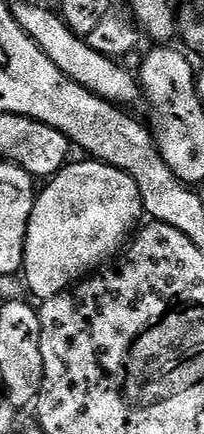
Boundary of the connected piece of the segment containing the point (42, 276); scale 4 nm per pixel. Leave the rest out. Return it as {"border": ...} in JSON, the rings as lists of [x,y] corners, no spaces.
{"border":[[[68,162],[63,170],[58,171],[48,182],[51,184],[44,191],[42,188],[35,196],[33,213],[29,217],[21,275],[25,280],[26,290],[31,290],[39,301],[60,295],[84,277],[98,272],[108,261],[114,260],[140,226],[139,218],[144,218],[145,215],[139,186],[135,184],[133,177],[107,163],[83,162],[87,163]]]}

